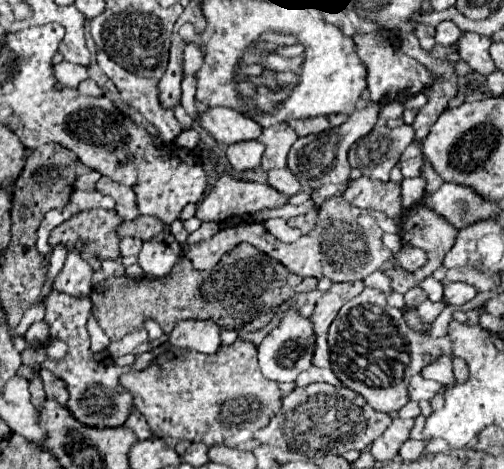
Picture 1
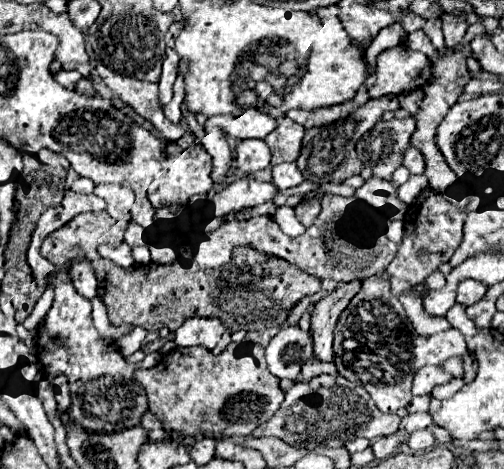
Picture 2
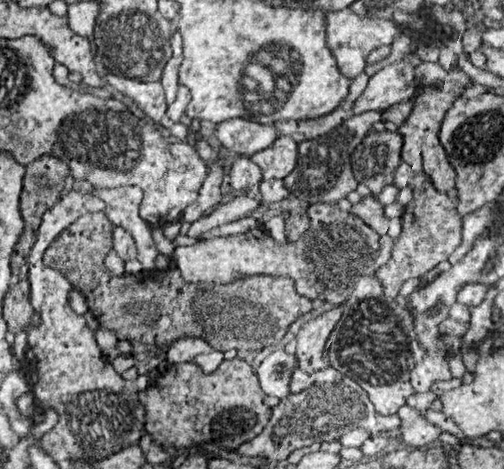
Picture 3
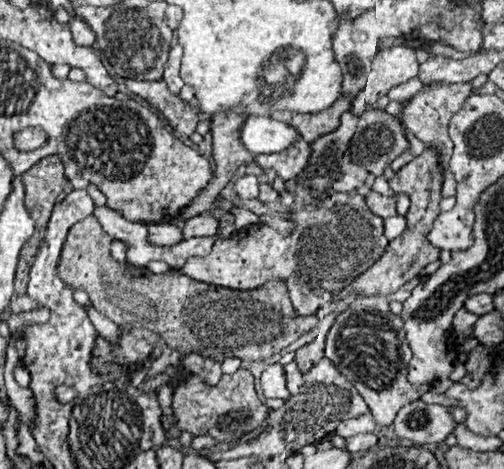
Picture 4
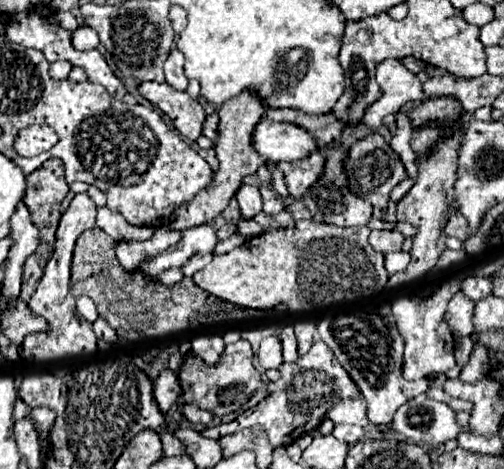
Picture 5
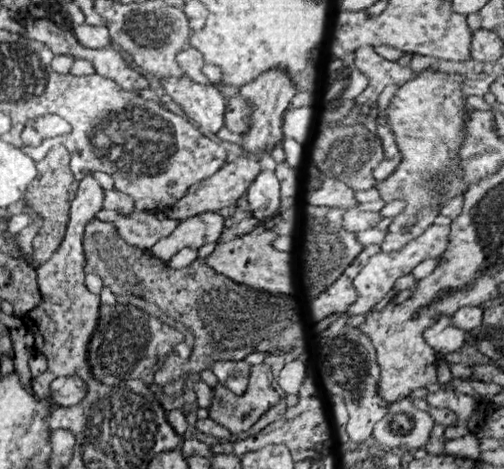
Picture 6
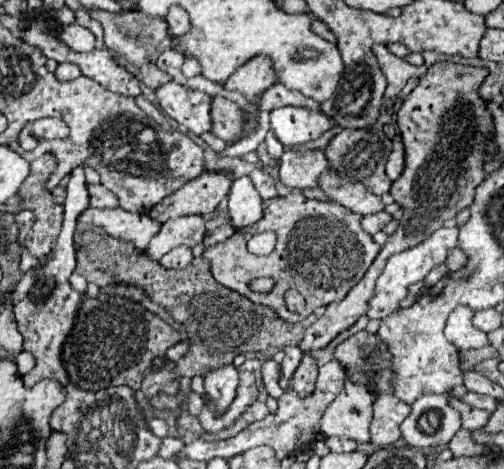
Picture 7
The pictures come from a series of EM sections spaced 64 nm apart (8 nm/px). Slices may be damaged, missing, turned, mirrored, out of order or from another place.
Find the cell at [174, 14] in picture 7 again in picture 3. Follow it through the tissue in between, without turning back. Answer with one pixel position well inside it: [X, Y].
[168, 8]

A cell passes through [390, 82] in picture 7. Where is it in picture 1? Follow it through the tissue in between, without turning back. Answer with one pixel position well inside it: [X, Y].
[393, 76]

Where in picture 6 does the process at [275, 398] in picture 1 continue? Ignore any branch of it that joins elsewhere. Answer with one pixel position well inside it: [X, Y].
[238, 413]

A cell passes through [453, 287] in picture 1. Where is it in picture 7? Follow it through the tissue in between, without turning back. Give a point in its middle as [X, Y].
[487, 320]

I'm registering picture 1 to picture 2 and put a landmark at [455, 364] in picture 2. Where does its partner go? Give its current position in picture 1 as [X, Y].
[449, 370]

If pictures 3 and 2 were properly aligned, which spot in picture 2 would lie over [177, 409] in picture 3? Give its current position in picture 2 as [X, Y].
[187, 394]

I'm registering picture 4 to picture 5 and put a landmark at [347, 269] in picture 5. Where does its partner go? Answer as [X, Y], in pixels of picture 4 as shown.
[343, 235]

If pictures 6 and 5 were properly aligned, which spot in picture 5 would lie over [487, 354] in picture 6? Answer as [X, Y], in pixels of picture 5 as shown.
[503, 337]

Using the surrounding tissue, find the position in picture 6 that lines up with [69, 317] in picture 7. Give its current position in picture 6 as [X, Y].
[82, 317]

